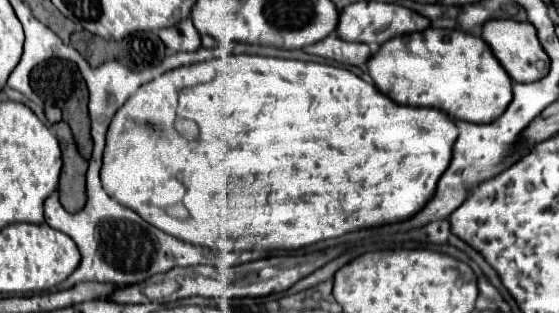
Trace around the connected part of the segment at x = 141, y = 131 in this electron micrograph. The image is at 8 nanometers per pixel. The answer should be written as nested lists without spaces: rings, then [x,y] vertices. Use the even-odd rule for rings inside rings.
[[[226,54],[224,58],[212,58],[210,62],[198,62],[182,68],[164,72],[162,76],[142,84],[114,114],[110,130],[106,132],[106,150],[102,154],[102,188],[112,200],[124,204],[142,216],[148,224],[164,230],[174,238],[206,238],[206,240],[186,240],[196,242],[220,252],[234,250],[300,250],[316,242],[338,238],[348,232],[356,232],[368,226],[380,226],[390,222],[400,222],[414,216],[432,198],[438,178],[448,168],[452,158],[452,146],[456,142],[458,128],[454,118],[434,108],[414,108],[400,106],[384,96],[374,84],[364,82],[346,68],[282,60],[252,54]]]

